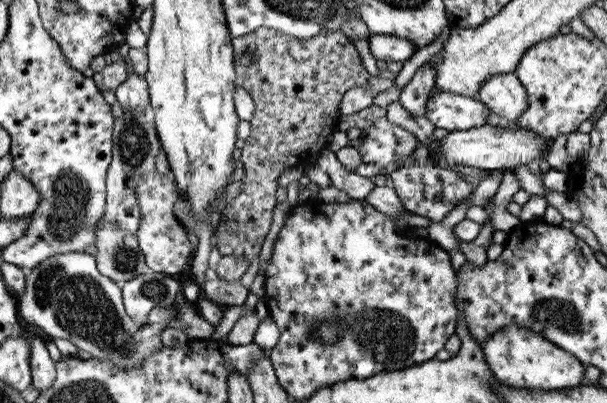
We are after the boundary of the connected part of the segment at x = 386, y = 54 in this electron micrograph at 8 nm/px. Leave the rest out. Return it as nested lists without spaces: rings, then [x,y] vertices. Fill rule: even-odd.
[[[371,34],[367,40],[372,57],[384,59],[388,63],[404,63],[417,51],[414,41],[391,34]]]

